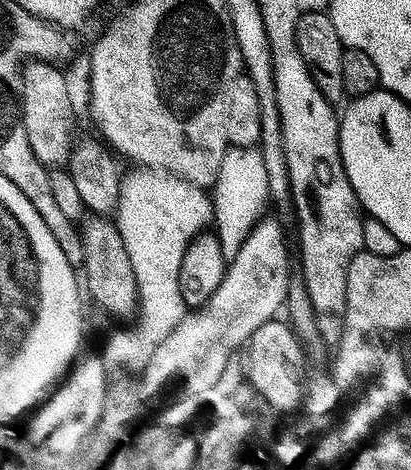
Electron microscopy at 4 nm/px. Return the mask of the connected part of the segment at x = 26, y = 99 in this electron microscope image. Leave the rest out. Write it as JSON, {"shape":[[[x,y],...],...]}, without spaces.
{"shape":[[[36,58],[30,59],[21,69],[19,85],[19,107],[21,121],[27,130],[27,142],[35,150],[35,158],[46,168],[52,170],[68,165],[69,154],[73,151],[73,96],[69,84],[60,72],[58,65]]]}

